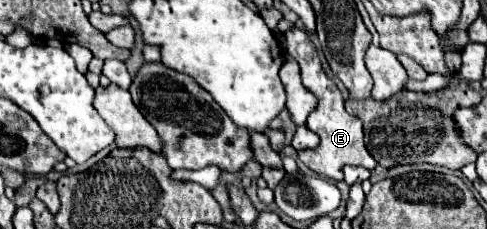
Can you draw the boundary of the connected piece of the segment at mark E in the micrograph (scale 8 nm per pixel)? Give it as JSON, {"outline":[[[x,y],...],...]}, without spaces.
{"outline":[[[296,27],[288,29],[284,33],[286,43],[288,43],[288,53],[298,61],[300,69],[302,69],[302,83],[308,87],[308,91],[318,99],[318,107],[308,115],[306,127],[314,133],[318,133],[320,137],[320,145],[316,149],[304,149],[298,151],[298,159],[310,167],[312,171],[316,171],[318,175],[332,179],[332,181],[340,181],[342,179],[342,167],[344,165],[360,165],[366,169],[374,169],[376,161],[370,157],[366,145],[364,145],[364,135],[362,135],[362,121],[354,115],[348,115],[344,109],[344,97],[340,93],[340,89],[336,87],[334,81],[330,81],[326,77],[326,73],[322,71],[318,53],[310,41],[310,35],[306,31],[300,31]]]}

